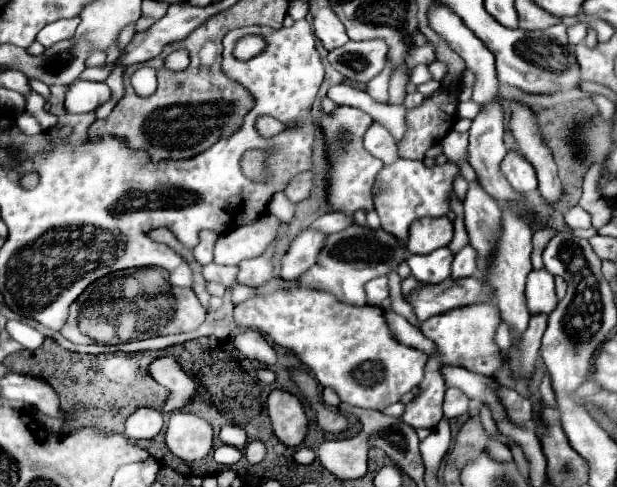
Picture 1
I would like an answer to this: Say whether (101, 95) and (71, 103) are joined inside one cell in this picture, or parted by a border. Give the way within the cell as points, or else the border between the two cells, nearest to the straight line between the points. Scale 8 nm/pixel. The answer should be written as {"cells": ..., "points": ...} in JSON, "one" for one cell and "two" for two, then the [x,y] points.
{"cells":"one","points":[[102,92]]}

